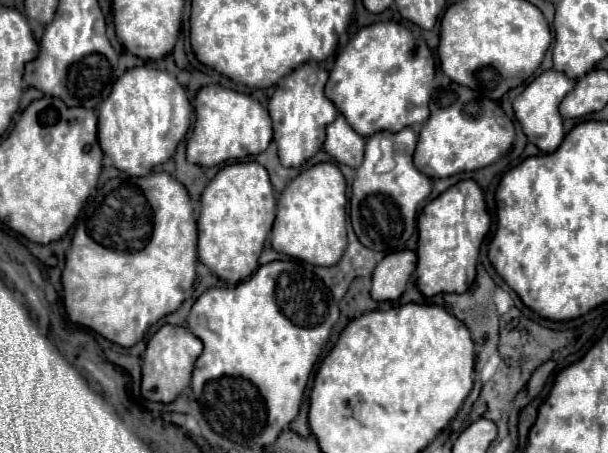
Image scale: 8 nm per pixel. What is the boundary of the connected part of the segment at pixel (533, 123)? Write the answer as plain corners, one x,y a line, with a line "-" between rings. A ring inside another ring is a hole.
546,70
538,78
534,78
522,94
514,100
514,112
518,122
522,124
524,134
532,144
536,144
542,152
554,152
560,142
564,140
564,128
562,128
562,114
558,110
562,98
574,88
574,80
570,80
564,72
558,70

